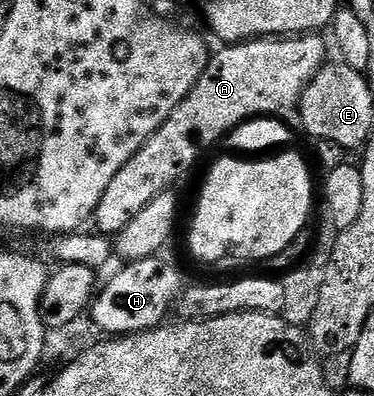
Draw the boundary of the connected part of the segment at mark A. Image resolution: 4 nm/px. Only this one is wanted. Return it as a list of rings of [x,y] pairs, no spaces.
[[[313,32],[299,36],[253,38],[251,42],[231,43],[221,47],[222,50],[217,53],[215,51],[209,57],[207,68],[198,84],[187,94],[186,100],[182,100],[182,104],[178,104],[178,108],[170,112],[166,124],[162,124],[162,128],[158,128],[158,132],[154,132],[150,140],[146,140],[146,144],[130,160],[130,164],[126,164],[126,168],[122,168],[122,172],[118,172],[114,180],[110,180],[102,200],[98,200],[94,215],[95,229],[109,236],[119,234],[122,228],[126,228],[126,224],[130,224],[130,220],[134,220],[134,216],[138,216],[138,212],[142,212],[142,208],[146,208],[146,204],[150,204],[150,200],[154,200],[154,196],[173,189],[177,185],[175,182],[199,160],[200,153],[210,149],[219,138],[220,141],[227,139],[236,127],[251,119],[280,116],[283,115],[283,110],[288,110],[291,106],[292,109],[299,107],[304,89],[326,65],[327,58],[324,57],[328,50],[320,37],[319,33]]]

